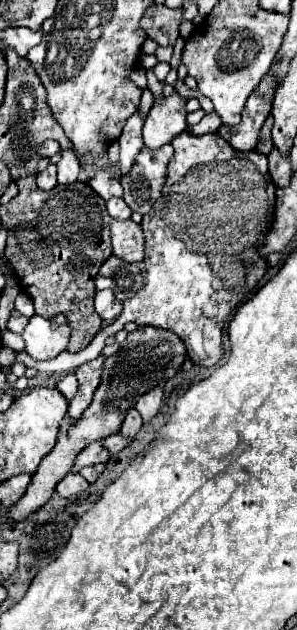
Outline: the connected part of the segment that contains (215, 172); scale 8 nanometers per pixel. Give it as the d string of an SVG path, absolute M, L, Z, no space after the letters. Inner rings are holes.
M180 133L174 139L172 147L174 147L174 159L168 165L168 177L166 177L166 185L162 189L162 197L154 203L152 213L144 215L144 219L142 219L142 231L144 231L144 241L146 241L146 249L144 249L144 253L146 253L144 255L146 285L134 297L124 301L124 309L122 309L120 317L110 327L104 327L86 349L82 349L78 353L62 351L60 355L56 355L50 361L34 361L26 353L20 351L20 353L16 353L18 363L24 363L26 367L32 367L32 369L44 371L44 373L70 373L76 367L96 359L104 347L104 339L114 335L116 331L120 331L126 323L152 325L156 329L168 329L168 331L176 333L184 341L188 357L198 365L210 367L222 359L222 355L224 355L222 327L252 289L248 289L246 275L242 275L242 279L238 279L238 283L226 283L226 275L222 275L222 271L214 271L214 267L210 267L210 255L206 255L206 251L190 251L190 247L186 247L186 243L182 243L182 239L214 239L214 235L222 235L222 239L258 239L258 235L262 235L262 239L264 239L274 223L276 185L270 179L266 155L262 155L258 151L246 151L246 153L234 151L234 147L230 147L230 143L226 143L218 133L208 133L202 137L194 137L190 133ZM222 207L250 207L250 211L242 211L242 215L230 215L230 211L222 211Z

